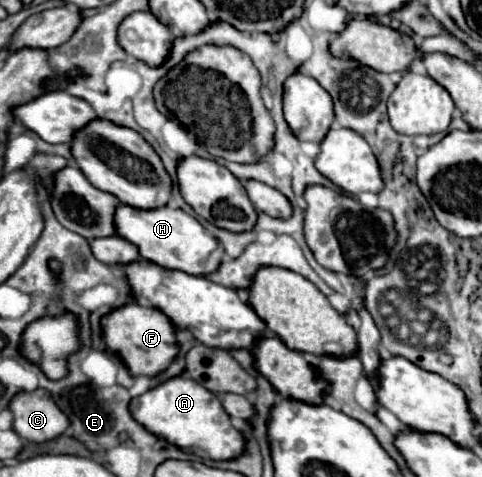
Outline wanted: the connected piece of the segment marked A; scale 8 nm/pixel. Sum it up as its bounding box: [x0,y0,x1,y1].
[129,377,245,461]

